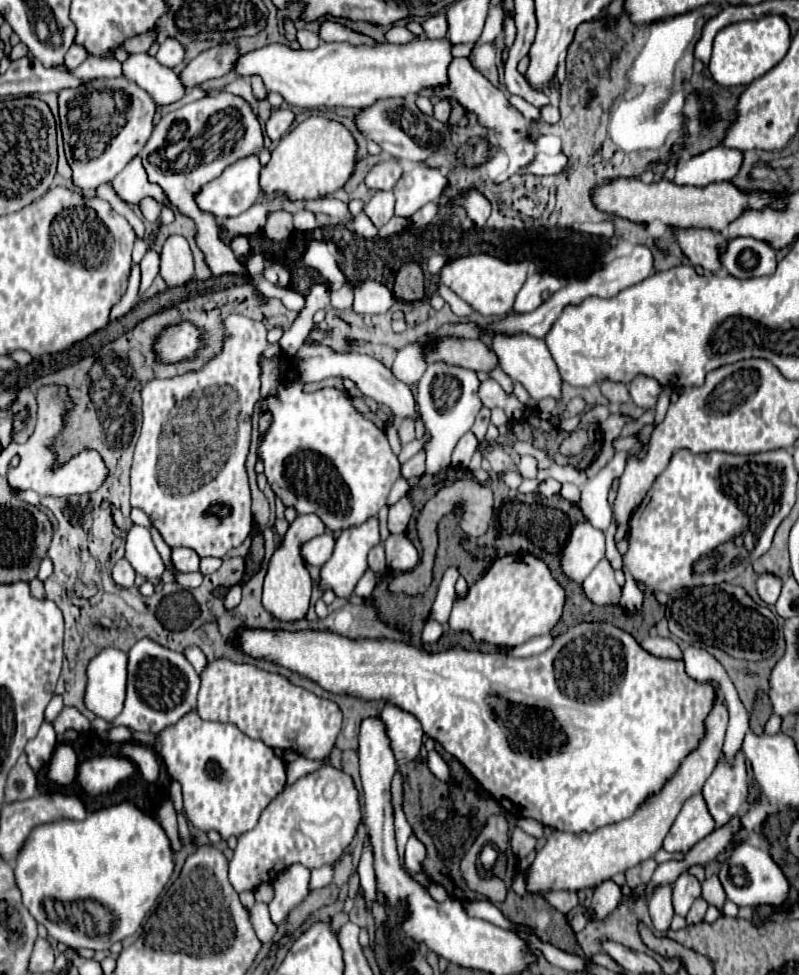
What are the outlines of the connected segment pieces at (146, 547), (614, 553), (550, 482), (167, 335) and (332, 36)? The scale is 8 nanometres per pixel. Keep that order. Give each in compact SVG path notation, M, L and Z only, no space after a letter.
M133 524L127 534L127 554L125 558L131 562L137 574L145 576L147 580L159 580L167 568L153 544L151 532L145 526Z
M606 531L605 536L606 536L606 553L605 553L606 558L609 560L614 570L623 569L622 556L616 548L614 542L614 534L611 534L611 536L609 536L609 534L607 534Z
M553 478L544 479L536 489L536 492L543 497L550 497L559 493L561 484Z
M183 320L181 324L161 330L153 342L153 352L161 364L177 364L181 360L193 360L205 344L203 330L189 320Z
M323 20L319 36L325 42L349 42L349 44L355 44L355 46L357 44L375 44L371 38L357 34L349 26L335 22L335 20Z

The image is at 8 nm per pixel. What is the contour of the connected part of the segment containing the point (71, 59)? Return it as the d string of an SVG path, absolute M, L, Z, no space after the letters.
M73 44L73 46L67 50L67 54L65 54L65 68L67 68L69 72L73 72L87 56L89 56L89 54L85 52L85 48Z

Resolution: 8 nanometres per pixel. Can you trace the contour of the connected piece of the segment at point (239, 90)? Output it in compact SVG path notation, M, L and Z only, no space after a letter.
M237 80L223 87L222 90L242 97L249 103L253 112L258 115L258 106L260 101L253 95L252 88L248 80Z

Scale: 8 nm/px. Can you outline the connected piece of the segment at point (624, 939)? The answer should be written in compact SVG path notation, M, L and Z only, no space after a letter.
M621 898L619 906L609 916L605 916L603 920L589 920L587 926L581 932L577 932L577 940L587 958L599 954L601 940L615 940L627 948L637 950L639 920L651 926L651 920L647 914L647 898L639 898L635 906L627 906L627 898Z

